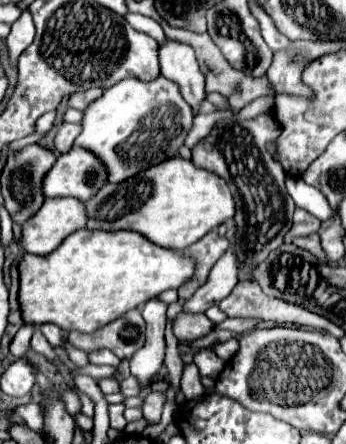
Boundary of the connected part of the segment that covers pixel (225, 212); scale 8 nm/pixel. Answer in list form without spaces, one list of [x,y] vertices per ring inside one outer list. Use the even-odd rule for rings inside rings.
[[[182,157],[168,159],[168,163],[160,163],[160,167],[150,167],[124,183],[106,183],[84,205],[88,213],[86,229],[136,231],[148,241],[172,251],[190,247],[234,215],[234,199],[224,179],[198,169]]]

